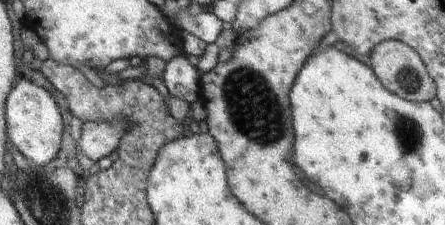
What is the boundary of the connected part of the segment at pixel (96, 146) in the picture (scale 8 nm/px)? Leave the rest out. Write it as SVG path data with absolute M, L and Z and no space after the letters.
M86 121L79 138L79 146L84 156L98 161L116 150L120 137L124 134L124 125L125 122Z

